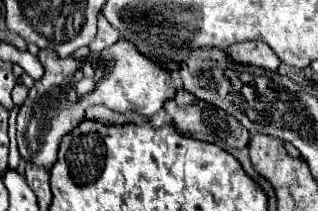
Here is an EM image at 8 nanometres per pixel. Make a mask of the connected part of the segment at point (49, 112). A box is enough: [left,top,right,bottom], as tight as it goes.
[17,40,177,168]

